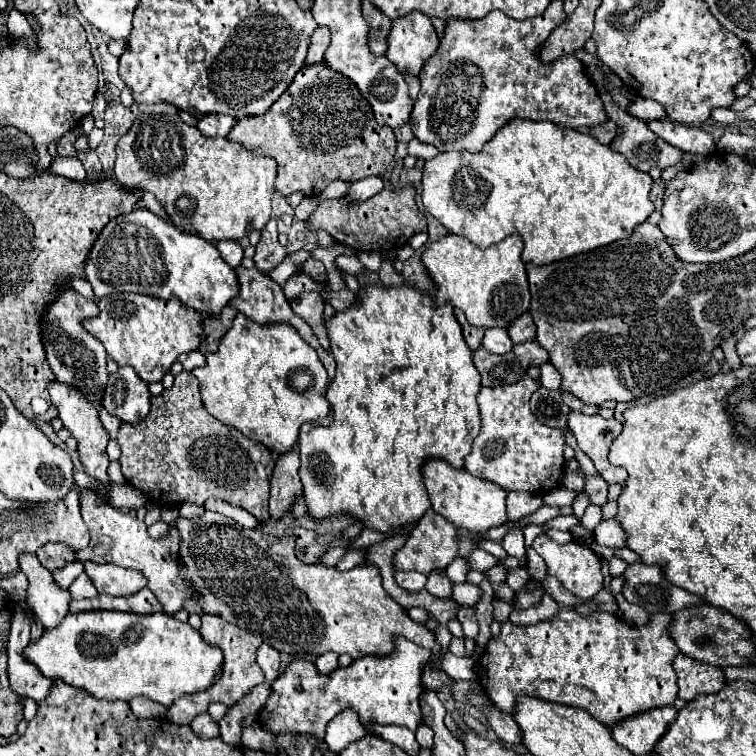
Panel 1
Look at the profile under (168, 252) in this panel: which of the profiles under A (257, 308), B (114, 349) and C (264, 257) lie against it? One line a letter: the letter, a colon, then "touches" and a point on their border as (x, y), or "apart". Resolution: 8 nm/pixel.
A: touches (238, 286)
B: touches (155, 296)
C: apart

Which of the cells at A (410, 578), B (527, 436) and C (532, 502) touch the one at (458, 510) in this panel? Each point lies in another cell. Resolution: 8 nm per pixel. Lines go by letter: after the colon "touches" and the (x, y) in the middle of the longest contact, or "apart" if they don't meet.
A: apart
B: touches (484, 478)
C: touches (506, 506)

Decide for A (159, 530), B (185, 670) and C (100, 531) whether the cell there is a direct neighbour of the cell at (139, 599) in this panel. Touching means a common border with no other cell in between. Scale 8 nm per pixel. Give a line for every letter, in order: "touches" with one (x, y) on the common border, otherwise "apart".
A: apart
B: touches (117, 610)
C: touches (155, 598)

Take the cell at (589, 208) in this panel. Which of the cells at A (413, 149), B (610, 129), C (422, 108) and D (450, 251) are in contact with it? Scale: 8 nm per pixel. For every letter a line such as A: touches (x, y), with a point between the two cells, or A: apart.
A: touches (435, 156)
B: touches (597, 139)
C: touches (507, 123)
D: touches (494, 242)

